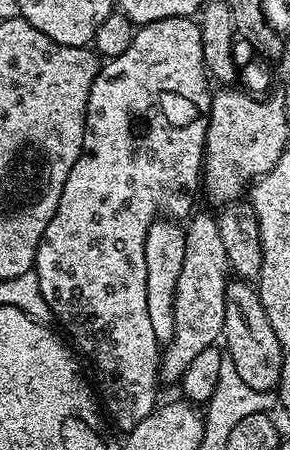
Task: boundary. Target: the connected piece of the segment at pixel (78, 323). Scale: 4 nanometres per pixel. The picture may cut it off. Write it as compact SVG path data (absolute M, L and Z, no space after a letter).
M175 16L139 25L133 31L130 47L123 54L111 57L94 78L84 123L84 149L80 151L78 162L74 162L74 170L70 170L66 178L66 186L62 186L62 198L58 198L58 210L54 210L54 218L50 218L50 226L46 226L44 237L40 239L40 245L36 251L34 271L39 278L42 296L52 311L55 323L60 323L68 331L67 339L74 345L75 351L83 357L86 364L88 359L88 364L92 367L90 376L94 381L95 391L102 401L103 411L107 413L110 420L112 415L111 423L117 429L120 427L121 433L124 434L127 434L134 426L138 426L138 422L142 422L142 418L149 416L158 406L156 384L158 385L160 380L162 344L156 339L154 325L150 323L150 313L146 310L146 236L149 228L156 223L161 214L172 214L168 212L175 210L176 200L182 207L191 209L196 191L199 188L201 191L204 139L208 133L208 114L212 110L212 92L210 87L208 88L208 80L210 81L210 73L204 66L202 30L193 17Z

